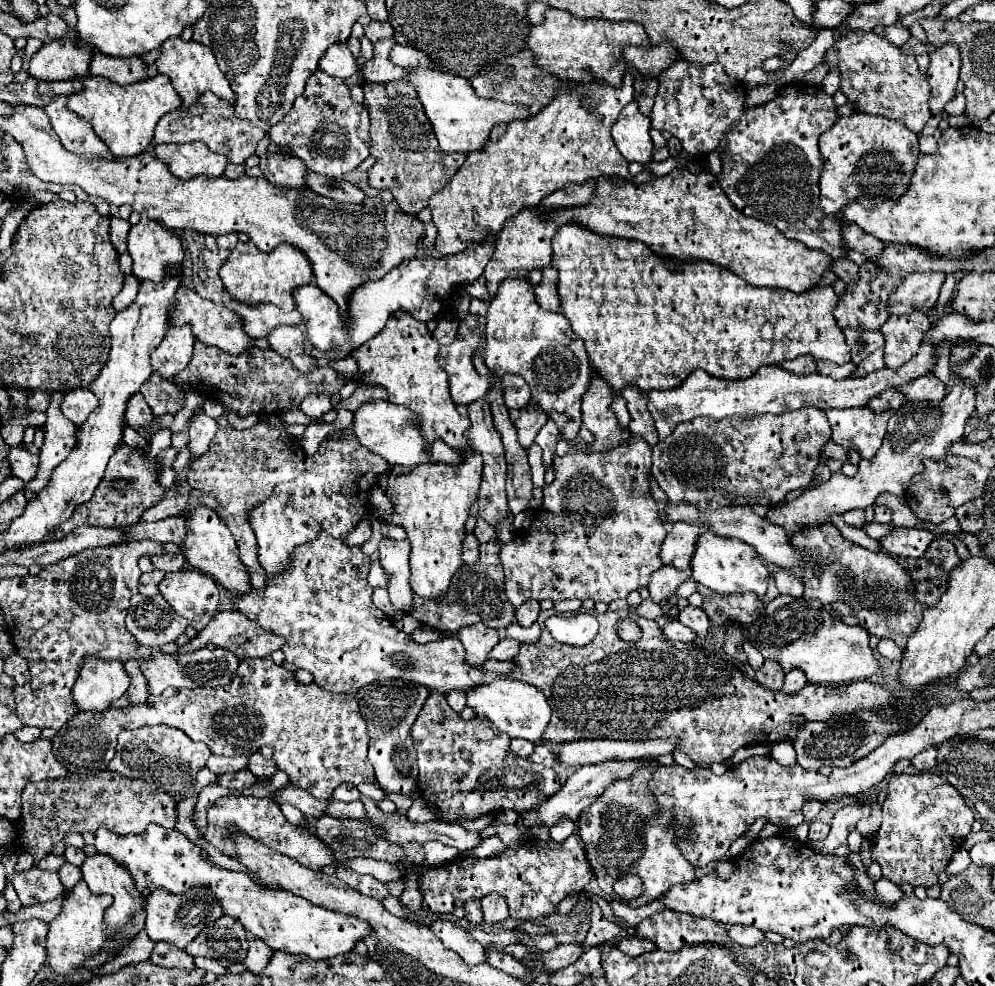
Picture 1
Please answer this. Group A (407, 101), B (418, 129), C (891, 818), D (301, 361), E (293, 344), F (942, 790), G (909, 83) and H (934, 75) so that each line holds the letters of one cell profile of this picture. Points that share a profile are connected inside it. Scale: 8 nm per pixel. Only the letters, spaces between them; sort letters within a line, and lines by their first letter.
A B
C F
D E
G
H

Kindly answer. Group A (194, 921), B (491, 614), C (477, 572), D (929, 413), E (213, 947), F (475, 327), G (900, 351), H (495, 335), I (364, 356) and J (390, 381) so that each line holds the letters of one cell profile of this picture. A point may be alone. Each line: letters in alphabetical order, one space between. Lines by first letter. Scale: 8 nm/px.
A
B C
D
E
F
G
H
I J

